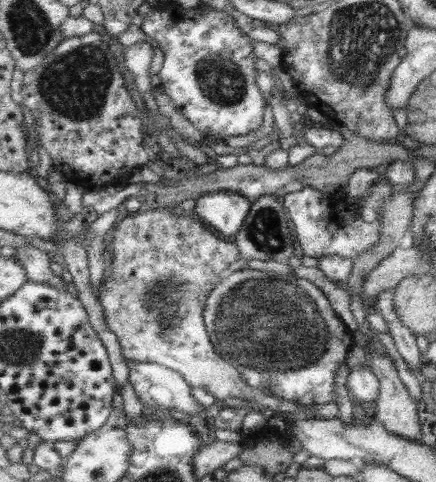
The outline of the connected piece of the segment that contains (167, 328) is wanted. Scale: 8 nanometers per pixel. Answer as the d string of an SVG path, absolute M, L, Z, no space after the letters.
M158 207L129 213L113 231L109 245L112 264L105 269L98 301L105 323L116 334L126 361L151 362L178 371L193 387L208 391L216 401L227 397L254 399L271 411L316 413L314 418L337 419L335 402L303 405L248 385L240 371L215 349L206 328L203 303L221 280L221 273L243 261L239 246L223 233L211 233L195 216L176 216Z

